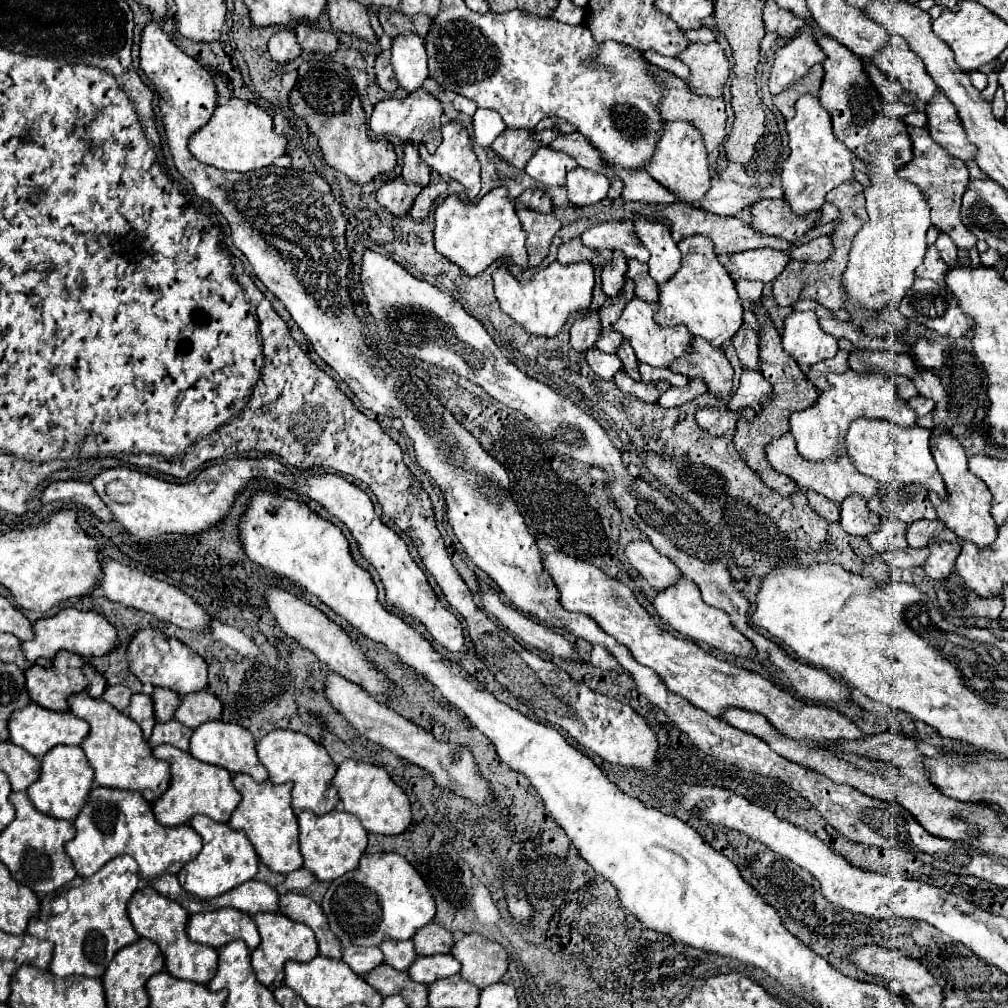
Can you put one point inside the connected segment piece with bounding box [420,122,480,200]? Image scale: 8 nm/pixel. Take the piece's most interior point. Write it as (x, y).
(455, 159)

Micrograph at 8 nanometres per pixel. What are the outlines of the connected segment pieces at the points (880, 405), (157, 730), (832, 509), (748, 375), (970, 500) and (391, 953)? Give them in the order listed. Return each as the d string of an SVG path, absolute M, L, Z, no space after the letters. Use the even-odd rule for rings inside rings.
M854 370L842 374L832 372L828 374L828 384L830 388L818 394L812 408L792 412L790 416L790 432L798 442L798 452L812 462L846 454L844 436L854 418L888 418L902 426L916 424L916 414L910 410L906 400L898 396L894 382L886 374L880 374L880 370L868 374L854 374Z
M170 720L170 722L158 722L154 726L154 732L148 740L148 744L152 748L160 746L160 744L172 744L180 750L188 750L188 742L190 742L190 736L192 736L192 730L186 728L184 724L180 724L178 720Z
M806 490L806 496L808 496L808 502L810 506L822 516L826 518L828 522L838 522L840 520L840 504L816 494L814 490Z
M744 370L740 378L740 386L734 392L734 396L728 402L730 410L744 410L752 406L754 410L760 410L760 404L772 396L772 386L762 378L758 370Z
M944 430L944 434L932 434L930 436L930 450L934 454L934 460L938 464L938 472L944 478L946 490L948 490L948 498L938 498L936 494L930 494L930 500L938 512L938 518L956 532L956 536L960 540L970 540L974 542L978 548L986 548L996 540L996 522L990 514L990 502L992 502L992 494L990 490L984 486L984 482L980 482L980 478L976 478L974 474L968 472L968 458L964 452L964 446L960 444L958 436L952 434L950 430Z
M384 940L380 950L384 952L384 962L396 970L408 970L418 956L414 950L414 942L410 942L410 940L408 942Z

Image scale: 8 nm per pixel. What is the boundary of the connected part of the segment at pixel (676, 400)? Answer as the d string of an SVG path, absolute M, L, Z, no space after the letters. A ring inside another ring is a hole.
M692 378L688 382L688 386L684 386L684 388L670 386L666 392L662 392L658 398L658 404L664 408L674 408L674 406L680 406L684 402L690 402L692 398L696 398L698 394L704 394L706 390L708 388L704 386L704 382L700 382L698 378Z

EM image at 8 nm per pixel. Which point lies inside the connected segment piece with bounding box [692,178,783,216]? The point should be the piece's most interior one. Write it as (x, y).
(725, 198)

